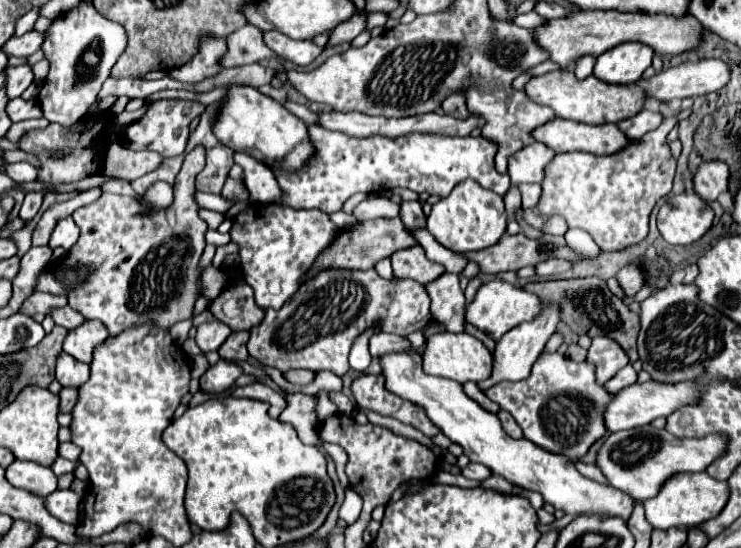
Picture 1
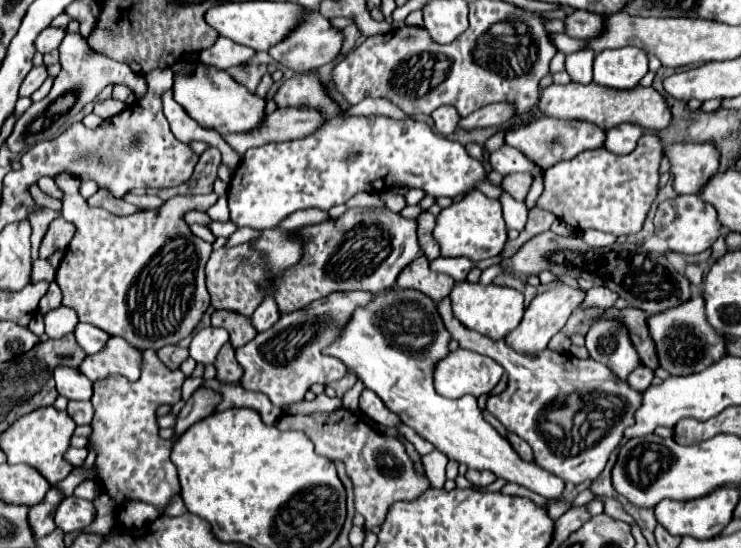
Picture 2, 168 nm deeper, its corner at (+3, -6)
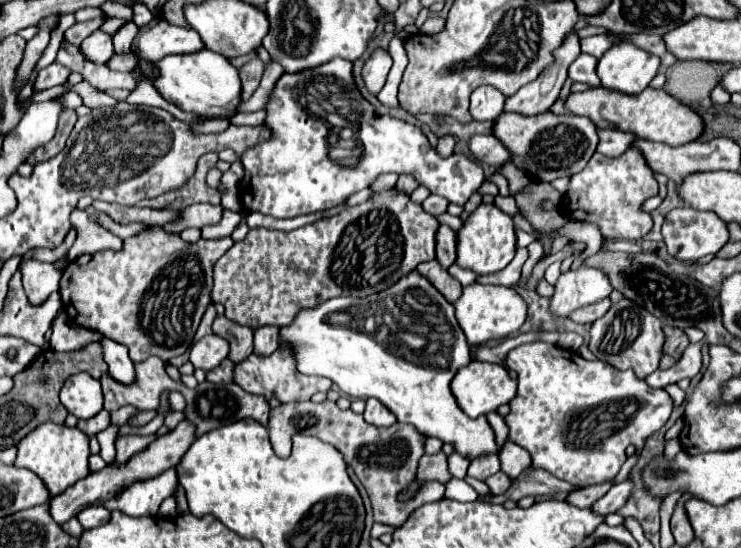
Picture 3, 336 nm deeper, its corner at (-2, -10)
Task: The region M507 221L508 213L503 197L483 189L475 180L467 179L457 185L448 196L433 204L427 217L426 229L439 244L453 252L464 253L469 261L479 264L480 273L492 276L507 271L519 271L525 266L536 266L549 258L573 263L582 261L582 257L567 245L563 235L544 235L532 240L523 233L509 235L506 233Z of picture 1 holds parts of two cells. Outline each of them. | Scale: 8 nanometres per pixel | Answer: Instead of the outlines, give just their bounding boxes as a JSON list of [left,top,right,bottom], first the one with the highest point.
[[426,179,508,253],[464,233,582,276]]

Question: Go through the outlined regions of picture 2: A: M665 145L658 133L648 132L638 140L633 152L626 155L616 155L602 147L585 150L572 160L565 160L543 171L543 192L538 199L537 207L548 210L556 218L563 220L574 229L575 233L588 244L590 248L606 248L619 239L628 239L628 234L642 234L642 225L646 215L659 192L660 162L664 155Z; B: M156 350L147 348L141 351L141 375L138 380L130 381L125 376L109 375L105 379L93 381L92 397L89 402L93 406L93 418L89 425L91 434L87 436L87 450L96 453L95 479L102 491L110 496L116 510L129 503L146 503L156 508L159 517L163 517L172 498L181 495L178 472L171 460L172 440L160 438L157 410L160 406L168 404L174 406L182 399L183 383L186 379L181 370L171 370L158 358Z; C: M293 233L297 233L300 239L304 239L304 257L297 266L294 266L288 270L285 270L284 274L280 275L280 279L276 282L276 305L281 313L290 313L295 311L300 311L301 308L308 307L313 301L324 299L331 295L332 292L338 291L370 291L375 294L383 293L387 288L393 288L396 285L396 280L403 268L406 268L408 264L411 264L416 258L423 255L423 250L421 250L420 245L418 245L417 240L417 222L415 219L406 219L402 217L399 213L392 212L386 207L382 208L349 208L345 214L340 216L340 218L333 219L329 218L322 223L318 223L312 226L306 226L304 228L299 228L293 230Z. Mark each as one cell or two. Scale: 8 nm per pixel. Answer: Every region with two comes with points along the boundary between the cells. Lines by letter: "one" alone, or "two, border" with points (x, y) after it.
A: two, border (578, 233), (583, 229), (593, 228), (613, 233), (620, 238)
B: one
C: one

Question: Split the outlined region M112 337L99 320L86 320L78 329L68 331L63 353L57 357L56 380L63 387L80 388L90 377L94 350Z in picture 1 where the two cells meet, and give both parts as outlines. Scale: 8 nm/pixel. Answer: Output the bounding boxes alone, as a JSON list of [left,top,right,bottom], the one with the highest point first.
[[63,320,112,364],[56,352,90,388]]

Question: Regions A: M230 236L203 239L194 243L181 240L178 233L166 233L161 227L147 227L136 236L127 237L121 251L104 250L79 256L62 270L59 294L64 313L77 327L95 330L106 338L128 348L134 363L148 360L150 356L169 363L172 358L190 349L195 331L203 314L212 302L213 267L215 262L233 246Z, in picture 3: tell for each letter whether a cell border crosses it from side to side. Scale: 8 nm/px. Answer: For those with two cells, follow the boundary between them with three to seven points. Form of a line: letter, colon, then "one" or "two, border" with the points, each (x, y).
A: one

